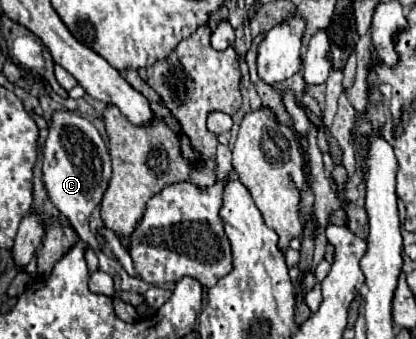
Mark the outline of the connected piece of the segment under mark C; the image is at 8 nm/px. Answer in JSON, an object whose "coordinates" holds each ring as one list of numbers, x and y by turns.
{"coordinates":[[64,109,54,111,48,129,48,139,44,143,42,175,48,189,48,197,52,199,56,209,68,217,78,237,86,241,90,249,102,251,100,241,88,227,88,217,94,211,94,207,102,201,102,195,108,187,108,179,112,175,110,155,98,129,78,113]]}

